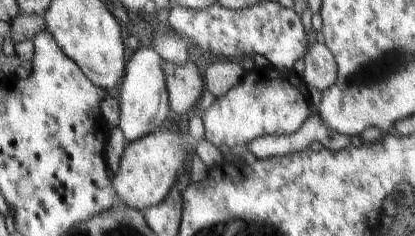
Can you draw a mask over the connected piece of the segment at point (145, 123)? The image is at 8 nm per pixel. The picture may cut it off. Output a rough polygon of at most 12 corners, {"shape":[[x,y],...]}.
{"shape":[[152,48],[126,62],[114,94],[128,145],[164,129],[164,62]]}

